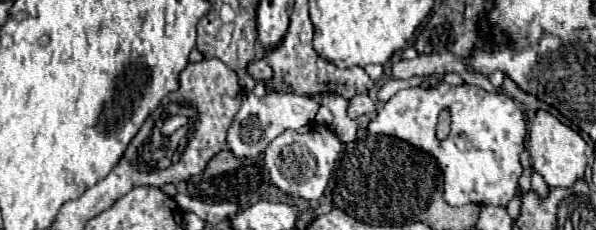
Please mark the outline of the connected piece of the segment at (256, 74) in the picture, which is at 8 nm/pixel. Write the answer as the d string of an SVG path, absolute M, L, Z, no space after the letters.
M261 58L261 60L255 60L253 64L249 64L249 66L247 66L247 72L249 72L253 78L261 80L261 82L265 82L265 80L269 80L269 78L275 76L275 72L273 72L273 68L269 66L267 58Z

